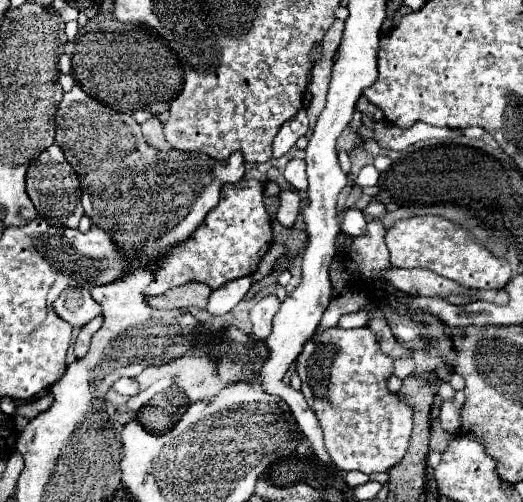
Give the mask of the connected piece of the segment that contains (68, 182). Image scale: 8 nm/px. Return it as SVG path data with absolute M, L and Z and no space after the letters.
M52 144L46 148L30 166L26 176L26 192L32 200L32 204L38 210L38 216L48 220L50 224L56 224L58 228L78 228L80 218L84 216L82 204L80 204L80 182L72 166L66 162L62 148L58 144Z

